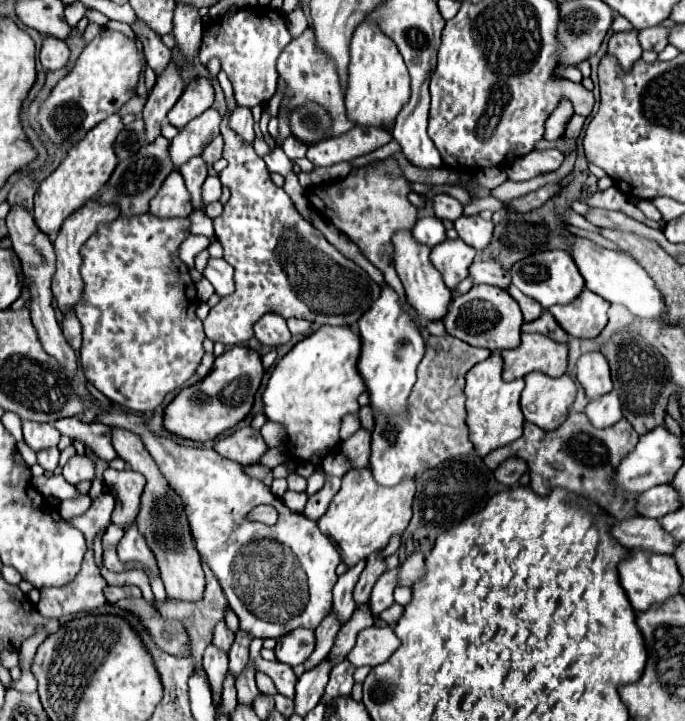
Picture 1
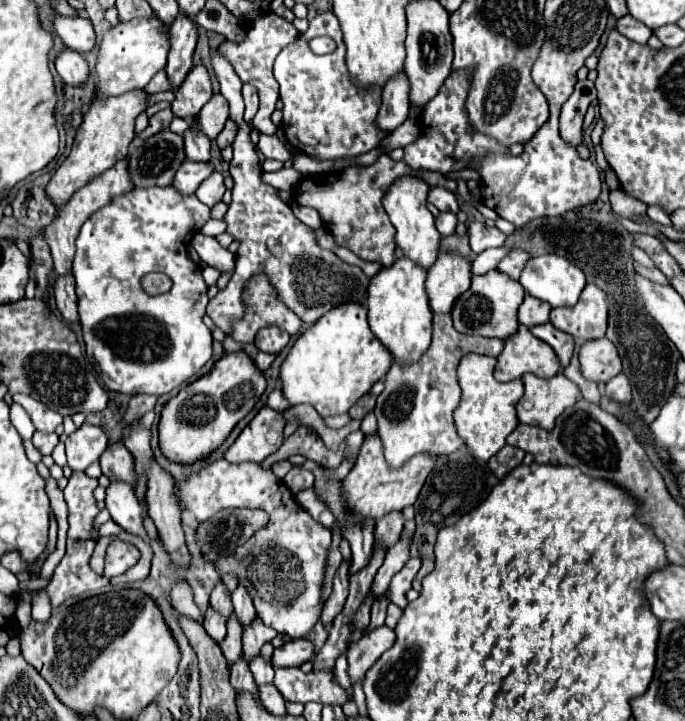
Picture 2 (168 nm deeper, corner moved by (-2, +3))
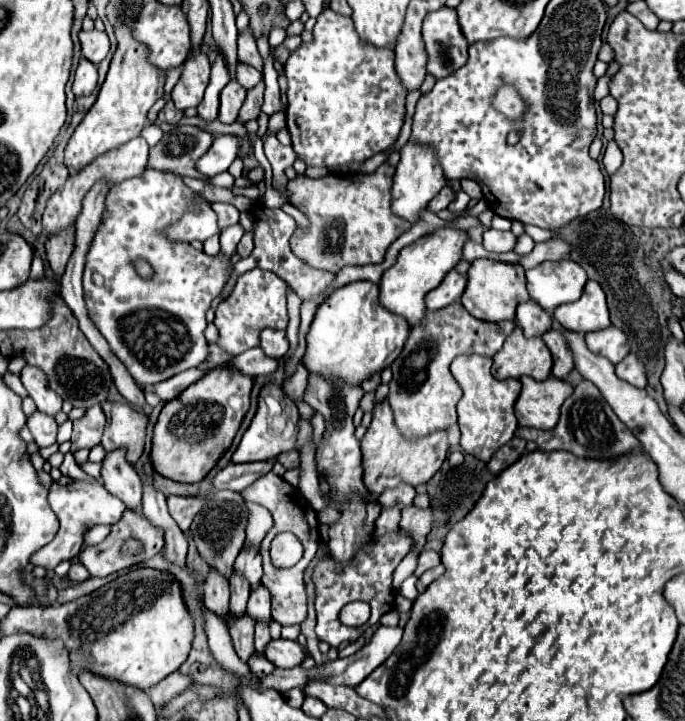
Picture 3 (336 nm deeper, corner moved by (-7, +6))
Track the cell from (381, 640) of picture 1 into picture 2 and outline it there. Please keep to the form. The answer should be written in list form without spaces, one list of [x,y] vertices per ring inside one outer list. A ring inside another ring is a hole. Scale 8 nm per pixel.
[[[388,626],[374,628],[374,630],[366,632],[358,642],[352,642],[352,644],[348,646],[348,652],[346,652],[352,682],[364,678],[366,670],[368,670],[388,648],[392,648],[394,642],[396,642],[396,634],[394,634],[394,630],[390,630]]]

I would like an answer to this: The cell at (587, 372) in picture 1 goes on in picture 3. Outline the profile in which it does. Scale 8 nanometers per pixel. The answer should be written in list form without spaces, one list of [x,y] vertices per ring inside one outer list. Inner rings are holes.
[[[607,327],[607,329],[599,329],[593,333],[585,335],[587,347],[591,351],[595,351],[597,355],[607,357],[611,363],[619,363],[625,359],[625,355],[629,353],[629,343],[627,343],[627,335],[617,329],[617,327]]]

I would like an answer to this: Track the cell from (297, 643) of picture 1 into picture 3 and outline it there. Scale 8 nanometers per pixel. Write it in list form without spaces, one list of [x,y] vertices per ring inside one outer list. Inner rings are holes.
[[[271,639],[265,647],[265,657],[281,669],[291,669],[301,665],[305,659],[303,647],[299,647],[297,641],[287,641],[287,639]]]

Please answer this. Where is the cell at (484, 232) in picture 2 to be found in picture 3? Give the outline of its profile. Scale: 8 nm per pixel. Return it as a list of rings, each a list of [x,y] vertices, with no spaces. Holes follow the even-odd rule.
[[[487,229],[483,235],[483,247],[487,251],[493,253],[507,253],[513,251],[517,243],[517,237],[511,231],[495,231],[495,229]]]

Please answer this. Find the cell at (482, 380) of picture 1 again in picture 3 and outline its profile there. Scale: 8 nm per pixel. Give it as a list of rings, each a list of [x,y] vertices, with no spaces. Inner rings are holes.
[[[459,355],[451,363],[451,373],[463,389],[463,397],[457,403],[459,429],[461,429],[459,445],[463,447],[465,453],[469,453],[469,455],[473,455],[485,463],[491,459],[491,455],[499,447],[503,447],[515,435],[517,419],[513,413],[513,405],[515,405],[515,399],[521,391],[519,379],[497,381],[491,375],[491,363],[493,363],[493,359],[487,359],[481,355],[473,355],[473,357],[471,355],[469,357]]]

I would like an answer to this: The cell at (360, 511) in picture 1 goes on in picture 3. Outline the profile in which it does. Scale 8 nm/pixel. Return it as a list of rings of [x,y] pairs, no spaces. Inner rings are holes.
[[[383,399],[381,403],[375,403],[373,409],[373,421],[361,441],[361,451],[363,451],[363,481],[365,487],[371,489],[373,493],[383,493],[383,489],[387,487],[395,487],[401,481],[411,483],[413,487],[417,487],[419,483],[429,481],[441,467],[441,463],[447,457],[447,431],[433,431],[425,437],[419,439],[403,439],[401,431],[395,425],[395,417],[393,417],[393,409],[389,405],[387,399]]]

